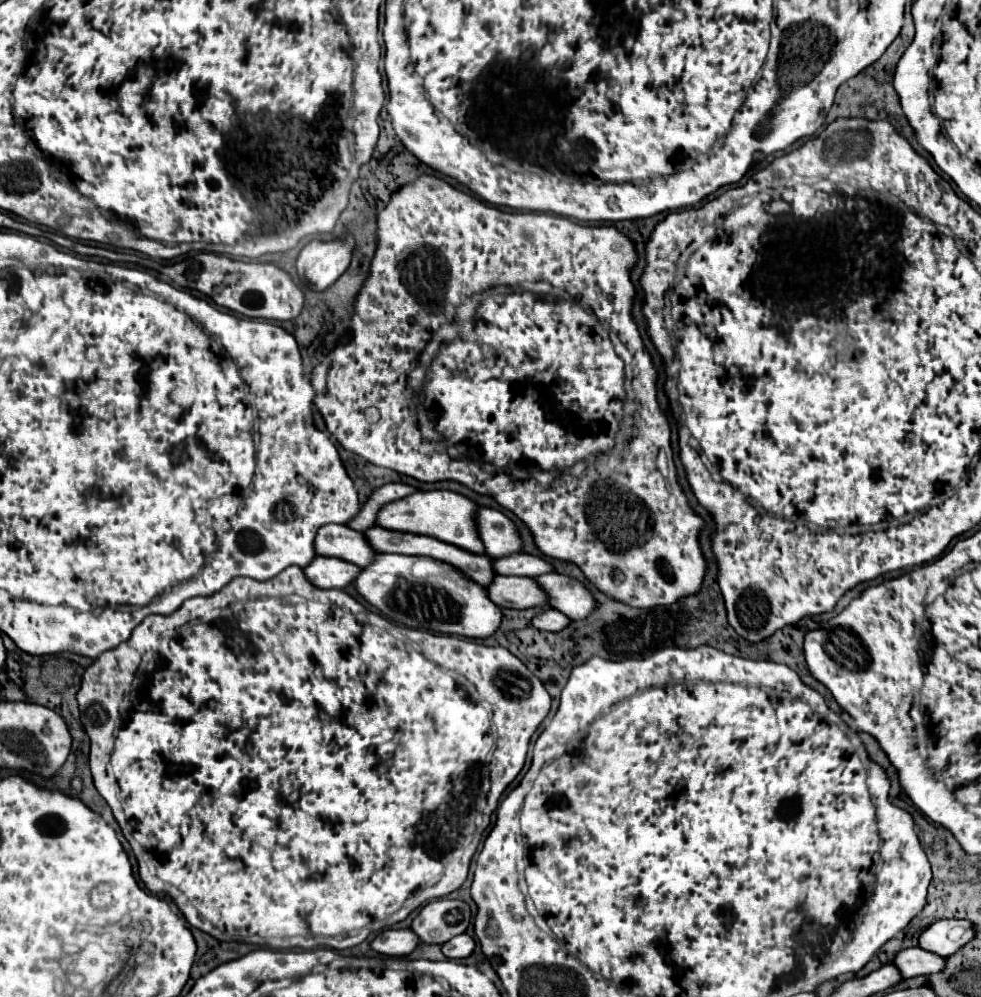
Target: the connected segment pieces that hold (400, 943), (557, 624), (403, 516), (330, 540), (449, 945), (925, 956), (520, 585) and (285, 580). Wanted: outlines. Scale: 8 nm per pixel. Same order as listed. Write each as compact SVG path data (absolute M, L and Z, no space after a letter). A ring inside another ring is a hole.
M383 929L373 941L371 949L389 955L389 957L405 957L419 945L417 935L411 929Z
M545 609L543 613L539 613L531 619L531 627L539 629L539 631L557 633L557 631L565 629L567 625L569 625L569 619L563 613L557 613L555 609Z
M415 491L403 499L383 505L377 513L375 525L389 531L435 537L463 551L481 555L485 549L481 549L481 539L477 537L477 533L473 533L473 509L477 509L477 505L471 499L453 491Z
M347 525L321 527L317 531L313 549L315 549L315 555L337 557L337 559L343 559L357 567L369 565L369 561L373 561L373 557L375 557L373 549L369 549L369 545L365 545L365 537L361 537L359 531L353 531Z
M463 933L463 935L457 935L451 941L447 941L441 947L441 951L447 959L465 959L473 953L473 947L475 947L475 941L467 933Z
M909 947L895 955L893 965L899 969L901 979L911 979L919 975L931 975L945 965L943 957L933 957L931 953L925 953L921 947Z
M495 575L493 581L485 587L485 591L487 597L497 607L509 607L509 609L545 607L545 597L541 597L541 589L537 589L535 581L529 577Z
M295 565L269 581L239 577L213 597L185 601L173 615L149 615L133 631L129 641L109 653L113 653L113 659L107 659L105 653L83 673L76 698L81 723L91 739L89 759L95 787L111 807L125 839L129 841L139 863L141 879L153 893L167 893L191 927L221 941L251 941L261 947L275 947L275 941L269 939L291 937L295 937L295 941L285 941L283 949L355 947L365 941L369 933L393 925L393 915L395 923L399 923L425 901L445 897L459 889L467 879L469 863L477 851L481 833L489 825L489 799L495 795L497 807L499 797L525 765L529 739L551 709L551 697L541 679L505 647L487 647L466 637L393 625L385 617L369 613L345 591L313 589L313 585L305 581L305 575L301 575L301 567ZM149 651L153 653L153 661L145 661L145 653ZM142 661L145 661L145 677L137 677L137 673L141 673ZM473 695L479 697L479 701L471 701ZM115 725L119 729L117 737L113 735ZM493 732L497 732L497 749L489 763L487 757L495 745ZM485 793L487 805L481 813Z

